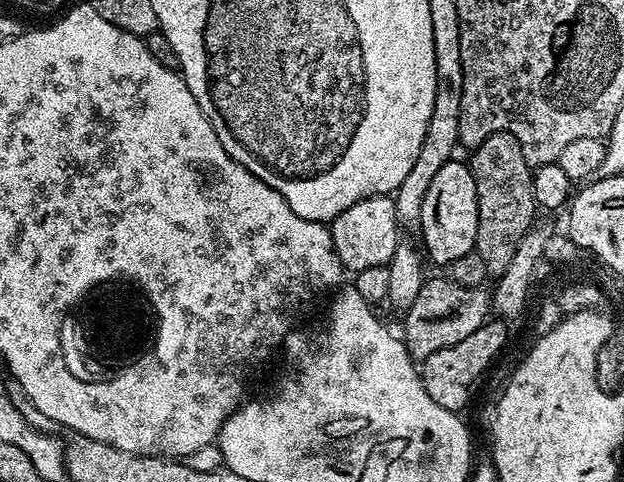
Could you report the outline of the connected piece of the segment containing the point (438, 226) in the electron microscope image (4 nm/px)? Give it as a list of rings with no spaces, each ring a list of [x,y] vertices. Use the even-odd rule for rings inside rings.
[[[466,161],[447,162],[445,168],[441,168],[437,176],[433,176],[433,184],[429,184],[429,192],[425,192],[425,200],[421,204],[418,229],[423,230],[421,246],[426,257],[430,261],[432,258],[439,268],[445,268],[453,260],[475,249],[478,211],[477,184],[471,175],[470,165]]]

